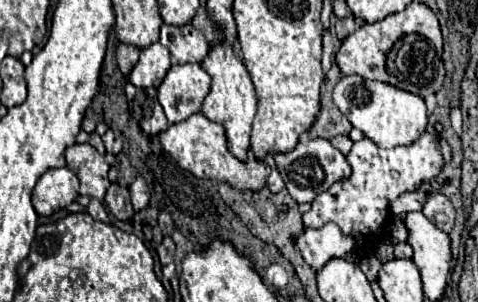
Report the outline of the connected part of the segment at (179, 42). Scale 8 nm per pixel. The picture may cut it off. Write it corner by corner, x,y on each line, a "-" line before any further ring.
163,24
159,42
171,52
171,64
201,62
209,52
209,44
205,36
191,24
187,26

